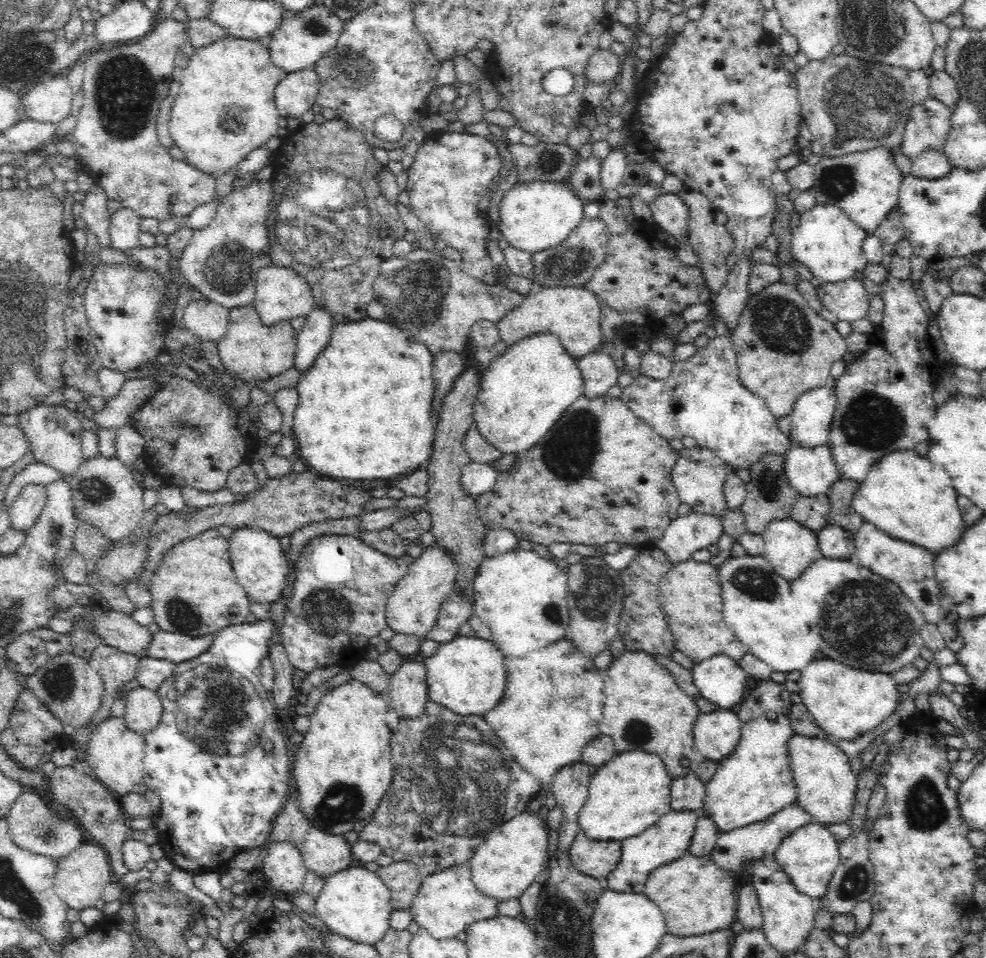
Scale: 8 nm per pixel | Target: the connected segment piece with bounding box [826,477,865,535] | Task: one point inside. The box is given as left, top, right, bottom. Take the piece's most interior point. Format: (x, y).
(841, 493)

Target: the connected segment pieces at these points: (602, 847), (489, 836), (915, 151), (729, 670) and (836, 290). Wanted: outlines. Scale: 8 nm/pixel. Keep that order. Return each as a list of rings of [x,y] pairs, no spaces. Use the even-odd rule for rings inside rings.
[[[580,830],[571,842],[569,857],[574,868],[584,876],[607,878],[618,866],[623,849],[623,841],[590,840]]]
[[[535,812],[519,813],[502,823],[493,832],[487,832],[469,858],[471,880],[486,896],[499,901],[519,899],[536,880],[547,862],[548,830]]]
[[[934,97],[925,98],[911,108],[899,152],[913,161],[926,150],[941,152],[951,128],[952,107]]]
[[[718,653],[694,663],[689,671],[699,695],[717,708],[733,710],[741,702],[748,676],[730,657]]]
[[[848,279],[837,283],[822,284],[817,289],[817,299],[825,305],[837,320],[854,322],[865,318],[869,309],[869,293],[862,280]]]

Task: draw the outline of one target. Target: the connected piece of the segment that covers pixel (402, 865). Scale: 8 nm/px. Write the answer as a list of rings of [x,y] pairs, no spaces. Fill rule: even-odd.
[[[394,861],[387,866],[379,866],[376,873],[389,888],[389,903],[393,910],[408,910],[412,906],[418,887],[422,884],[417,864],[410,861]]]

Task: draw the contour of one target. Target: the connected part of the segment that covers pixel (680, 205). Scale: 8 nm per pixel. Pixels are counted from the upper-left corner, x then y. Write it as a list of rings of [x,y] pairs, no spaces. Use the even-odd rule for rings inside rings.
[[[668,193],[658,195],[648,203],[652,225],[676,239],[685,238],[688,231],[689,209],[681,197]]]

